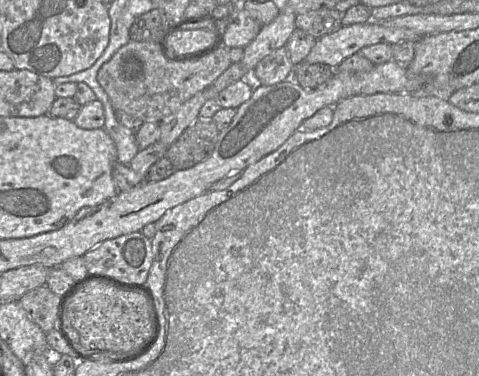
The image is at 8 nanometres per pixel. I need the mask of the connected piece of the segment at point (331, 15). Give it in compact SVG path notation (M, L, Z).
M335 9L308 11L295 16L296 28L319 39L343 27L342 16L343 14Z

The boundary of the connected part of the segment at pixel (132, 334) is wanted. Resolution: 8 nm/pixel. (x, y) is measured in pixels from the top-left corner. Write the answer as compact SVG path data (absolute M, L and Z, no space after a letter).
M101 280L87 282L66 302L64 324L67 332L71 331L70 328L77 330L81 344L86 350L98 348L122 353L139 353L154 341L157 334L154 305L152 298L144 287L125 290Z

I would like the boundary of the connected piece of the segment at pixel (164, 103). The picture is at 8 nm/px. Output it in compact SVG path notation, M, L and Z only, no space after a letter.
M129 41L100 67L97 81L107 93L113 110L122 111L142 122L160 124L197 93L209 88L231 65L228 50L221 44L216 51L198 60L174 62L161 41Z

